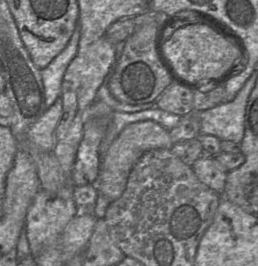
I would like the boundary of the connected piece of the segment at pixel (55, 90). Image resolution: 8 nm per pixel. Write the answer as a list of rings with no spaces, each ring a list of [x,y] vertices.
[[[77,21],[73,35],[67,46],[45,68],[41,70],[45,93],[45,104],[47,108],[49,108],[61,96],[63,76],[68,65],[77,54],[80,35],[81,29]]]

